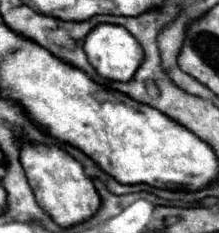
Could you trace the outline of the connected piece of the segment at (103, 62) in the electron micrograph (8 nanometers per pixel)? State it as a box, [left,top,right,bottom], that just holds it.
[84,23,144,81]

